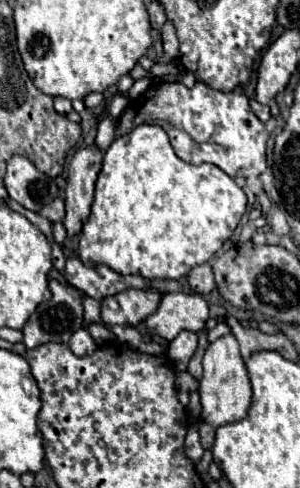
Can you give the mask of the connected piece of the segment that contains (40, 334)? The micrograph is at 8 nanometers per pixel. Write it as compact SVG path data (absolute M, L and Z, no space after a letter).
M57 279L49 281L49 289L53 293L51 299L41 303L23 327L23 343L27 349L35 349L43 343L67 343L69 337L83 327L83 295L73 285L59 283Z

